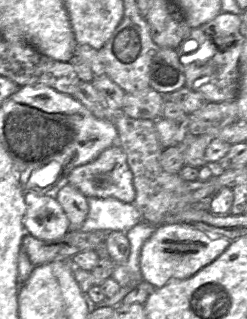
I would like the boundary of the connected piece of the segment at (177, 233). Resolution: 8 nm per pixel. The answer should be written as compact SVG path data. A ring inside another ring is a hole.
M189 224L158 225L140 252L143 280L161 288L172 279L187 279L212 262L228 245L230 239L208 233Z

